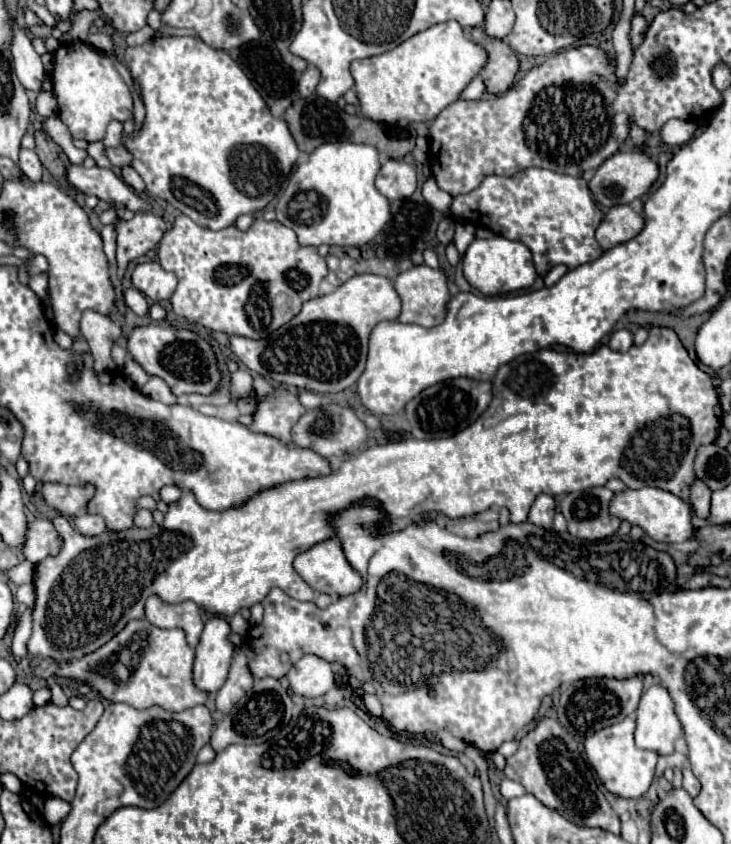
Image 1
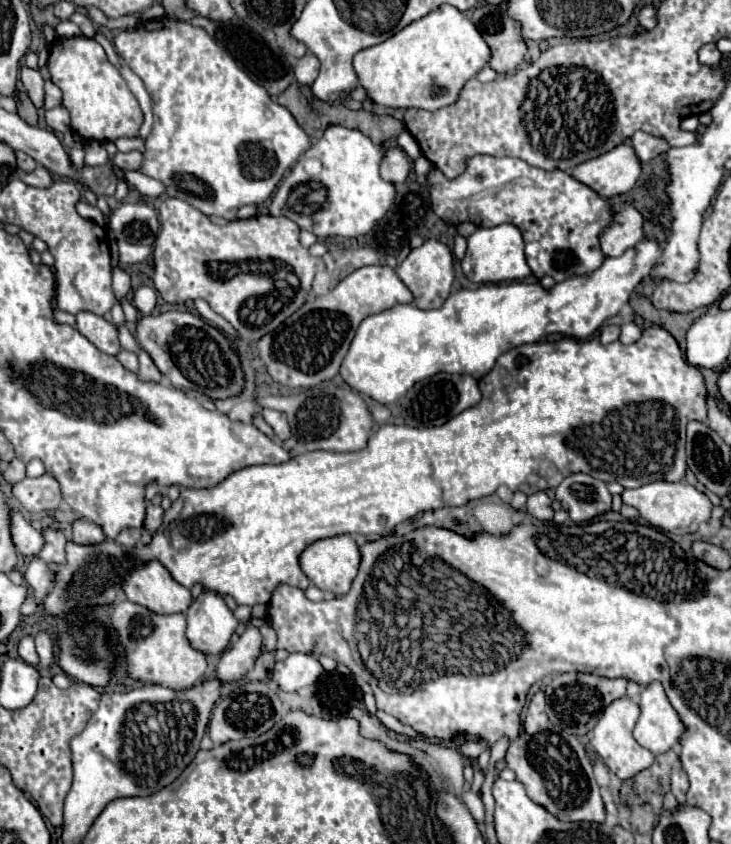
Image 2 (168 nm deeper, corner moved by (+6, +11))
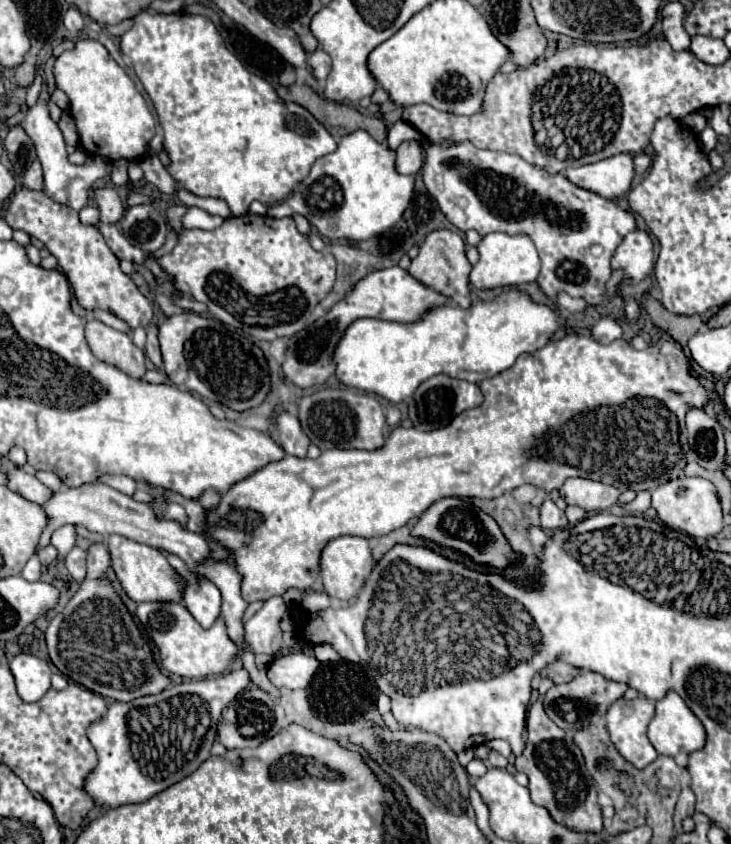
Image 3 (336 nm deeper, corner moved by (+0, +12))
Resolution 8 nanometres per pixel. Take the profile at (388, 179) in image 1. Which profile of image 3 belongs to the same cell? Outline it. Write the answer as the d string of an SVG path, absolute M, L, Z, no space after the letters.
M403 142L397 148L397 170L401 174L417 174L423 166L423 148L419 142Z

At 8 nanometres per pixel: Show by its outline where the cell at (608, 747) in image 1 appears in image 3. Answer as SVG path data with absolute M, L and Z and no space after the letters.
M619 698L607 712L607 730L613 744L635 768L645 768L657 758L647 738L647 726L655 716L655 704L647 698Z

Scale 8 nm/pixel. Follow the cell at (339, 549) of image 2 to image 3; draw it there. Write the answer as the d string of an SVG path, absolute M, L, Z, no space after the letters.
M339 536L335 540L331 540L323 554L321 554L321 580L323 580L323 588L331 598L339 598L339 600L353 600L361 586L365 584L367 576L371 574L375 566L375 560L371 556L371 548L369 542L365 538L357 538L357 536Z

